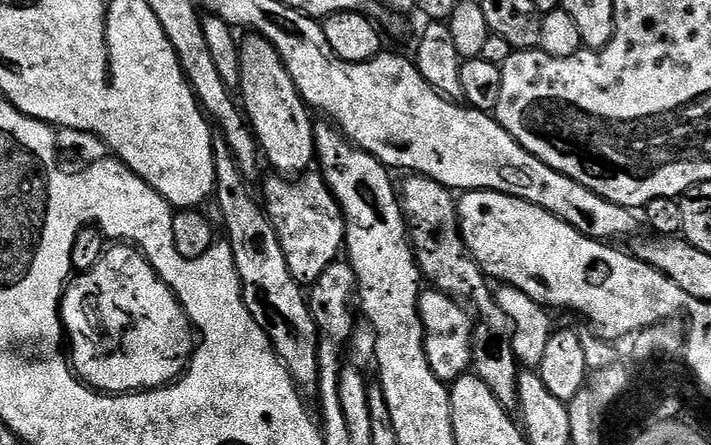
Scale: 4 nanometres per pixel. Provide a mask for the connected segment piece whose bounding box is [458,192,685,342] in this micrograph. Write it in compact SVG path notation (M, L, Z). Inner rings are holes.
M465 192L459 197L458 211L460 233L489 281L514 286L549 309L569 308L572 312L581 312L589 320L588 324L609 342L619 342L623 336L631 337L641 329L673 319L677 315L676 300L685 299L684 291L669 276L651 268L645 260L638 260L629 253L627 256L611 243L592 240L554 214L542 210L542 206L522 198L501 192Z

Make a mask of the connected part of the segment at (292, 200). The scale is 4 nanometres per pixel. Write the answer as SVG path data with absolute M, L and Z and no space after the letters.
M312 170L303 177L304 184L296 184L300 182L293 182L291 179L285 178L280 174L272 174L272 177L268 181L265 179L264 184L264 196L262 192L262 207L267 212L270 222L274 226L274 230L278 234L278 242L282 242L282 250L286 254L286 266L290 266L290 274L294 278L294 282L298 282L302 286L311 286L316 283L318 278L322 278L322 274L332 264L337 263L339 254L341 255L342 249L344 248L344 211L340 208L340 203L334 198L334 194L329 190L327 182L325 182L323 176L320 175L319 171Z

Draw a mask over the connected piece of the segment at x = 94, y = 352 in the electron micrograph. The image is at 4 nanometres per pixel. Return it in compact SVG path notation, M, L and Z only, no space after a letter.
M124 242L117 243L89 272L84 272L80 277L78 276L64 289L64 299L60 301L60 318L63 331L66 333L67 343L72 343L72 352L70 351L71 367L85 385L91 386L104 394L143 392L150 388L163 388L173 383L187 369L188 361L194 351L194 329L176 295L168 289L166 282L162 282L162 278L158 278L154 266L150 266L150 262L139 248L129 246Z

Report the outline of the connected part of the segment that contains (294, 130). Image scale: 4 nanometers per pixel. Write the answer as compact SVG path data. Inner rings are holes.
M255 34L239 41L240 87L238 100L252 132L260 143L263 159L273 164L277 173L296 178L307 173L316 160L316 129L313 113L298 94L278 50L266 38Z

